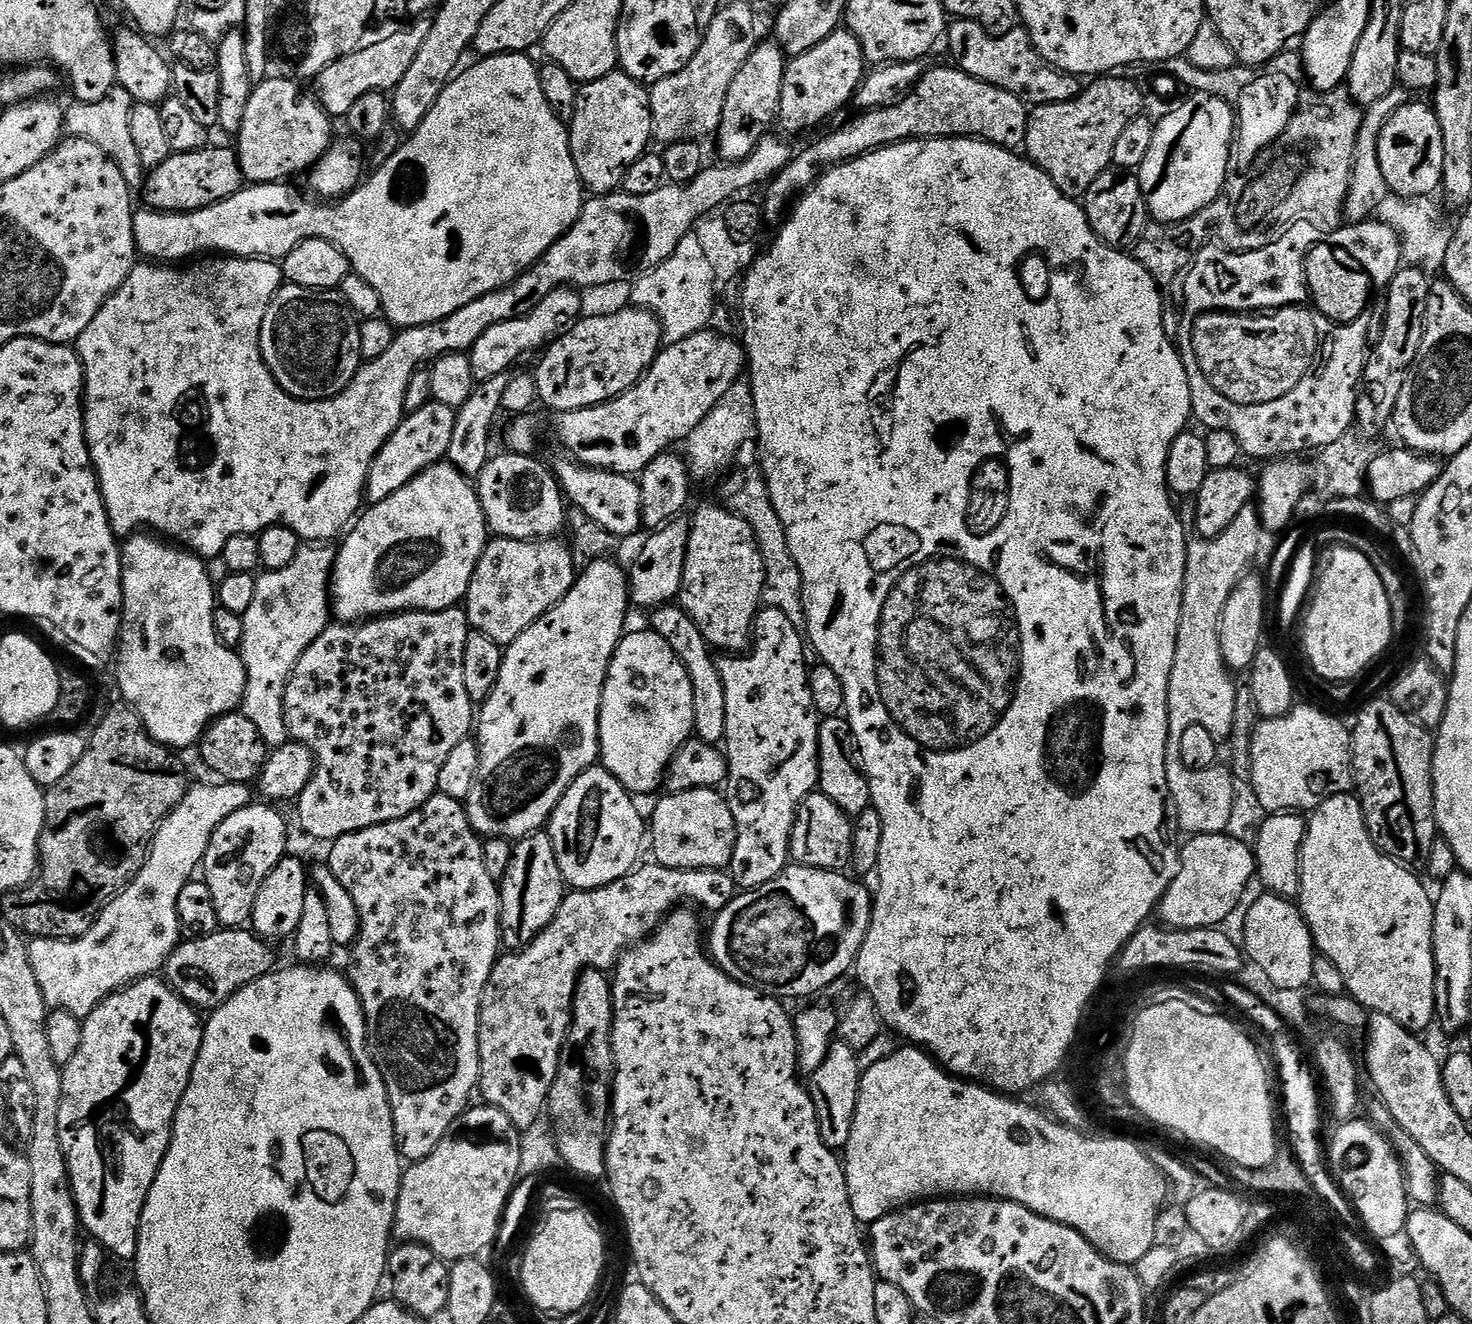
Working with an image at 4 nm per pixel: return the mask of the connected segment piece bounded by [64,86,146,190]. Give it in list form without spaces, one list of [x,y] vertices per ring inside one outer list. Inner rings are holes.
[[[119,86],[112,88],[110,94],[102,98],[102,102],[89,104],[72,102],[72,105],[67,105],[64,114],[64,132],[68,136],[86,138],[94,142],[94,146],[102,146],[102,150],[106,150],[106,154],[116,163],[118,170],[122,170],[122,178],[126,178],[128,185],[133,190],[140,190],[144,186],[146,169],[142,166],[142,158],[138,158],[134,138],[130,135],[130,114],[133,103],[132,95]]]

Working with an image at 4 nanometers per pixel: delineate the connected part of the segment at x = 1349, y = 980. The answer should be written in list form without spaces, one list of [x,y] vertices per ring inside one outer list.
[[[1343,792],[1334,798],[1326,798],[1322,806],[1318,806],[1311,812],[1306,820],[1308,829],[1302,842],[1300,851],[1300,894],[1298,897],[1298,907],[1300,913],[1304,915],[1304,920],[1310,926],[1312,943],[1316,945],[1319,955],[1330,958],[1338,970],[1342,970],[1342,978],[1347,995],[1354,997],[1363,1008],[1368,1009],[1369,1013],[1387,1014],[1394,1018],[1406,1030],[1417,1034],[1424,1034],[1431,1024],[1436,1020],[1436,999],[1434,998],[1434,978],[1436,977],[1436,967],[1434,966],[1434,946],[1432,945],[1432,927],[1434,926],[1434,907],[1433,897],[1428,896],[1424,889],[1424,884],[1415,876],[1411,867],[1405,866],[1398,860],[1388,856],[1386,852],[1378,849],[1367,830],[1367,822],[1364,820],[1363,806],[1360,804],[1360,797],[1352,792]]]

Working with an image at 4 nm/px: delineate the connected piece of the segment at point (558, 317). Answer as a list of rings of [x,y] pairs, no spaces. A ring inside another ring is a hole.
[[[571,287],[559,288],[546,294],[546,298],[542,298],[542,302],[538,302],[538,306],[534,306],[534,310],[530,310],[530,314],[526,314],[522,318],[507,320],[498,326],[490,326],[490,330],[486,330],[486,334],[482,334],[482,338],[478,338],[478,342],[474,342],[468,356],[477,382],[495,378],[503,372],[511,373],[516,360],[530,355],[531,352],[539,353],[541,349],[557,339],[565,329],[581,319],[580,296],[581,293]]]

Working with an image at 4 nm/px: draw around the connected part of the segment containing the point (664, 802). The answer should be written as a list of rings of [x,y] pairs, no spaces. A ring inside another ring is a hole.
[[[695,788],[660,798],[652,820],[650,816],[650,848],[652,844],[655,863],[686,870],[727,869],[736,845],[736,823],[727,799],[714,788]]]

